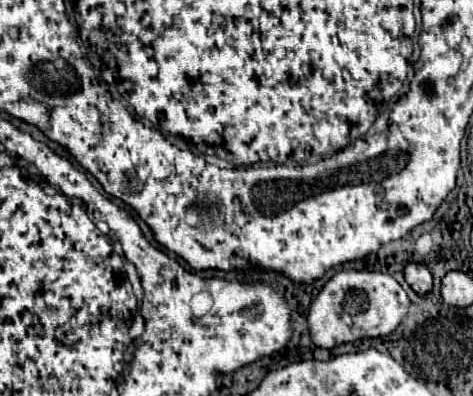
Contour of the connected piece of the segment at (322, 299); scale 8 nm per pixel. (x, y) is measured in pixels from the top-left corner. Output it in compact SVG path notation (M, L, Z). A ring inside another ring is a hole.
M341 270L333 274L311 304L307 316L311 340L319 348L333 348L361 338L387 336L405 318L409 304L407 292L393 276L369 270Z

